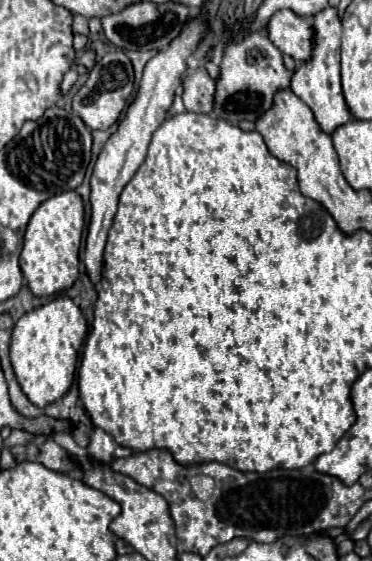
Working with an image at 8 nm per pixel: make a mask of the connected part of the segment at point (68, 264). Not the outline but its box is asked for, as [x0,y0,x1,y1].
[20,190,84,298]

